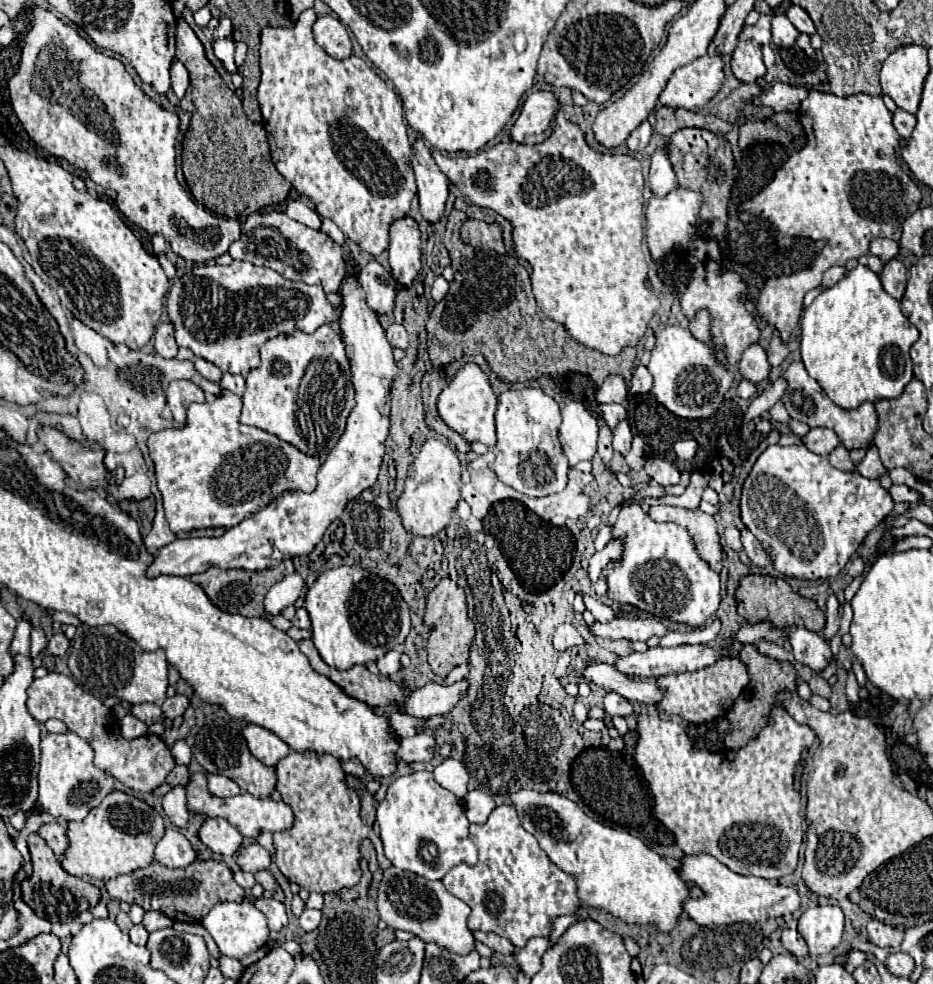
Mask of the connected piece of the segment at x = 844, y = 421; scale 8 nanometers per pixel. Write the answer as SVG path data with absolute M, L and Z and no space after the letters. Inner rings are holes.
M793 362L787 372L783 374L783 378L787 378L789 388L783 394L783 404L789 412L791 418L805 422L809 428L831 428L835 430L835 434L839 436L841 444L847 450L857 450L857 448L869 448L873 444L873 436L877 432L877 410L871 402L863 402L857 410L843 410L837 404L833 404L825 392L821 390L821 386L807 374L805 366L801 362Z

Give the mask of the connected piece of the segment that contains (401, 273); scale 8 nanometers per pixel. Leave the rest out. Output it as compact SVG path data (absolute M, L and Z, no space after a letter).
M399 218L389 228L389 264L399 284L411 286L421 268L421 230L411 218Z

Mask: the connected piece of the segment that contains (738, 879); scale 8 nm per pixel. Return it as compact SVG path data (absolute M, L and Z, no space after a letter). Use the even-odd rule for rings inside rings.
M709 854L699 856L685 856L679 866L679 874L687 882L695 882L703 888L703 898L691 898L685 902L685 912L699 924L699 926L727 926L735 922L763 922L767 918L779 918L785 914L793 914L801 906L801 896L791 886L773 884L767 878L757 876L743 876L729 870L725 864L717 862L717 858Z

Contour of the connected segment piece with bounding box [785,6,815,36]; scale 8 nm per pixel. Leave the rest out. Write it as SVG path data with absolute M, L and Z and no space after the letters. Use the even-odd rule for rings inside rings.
M789 6L785 14L787 14L787 18L791 20L791 24L793 24L799 32L805 32L805 34L809 34L809 36L815 34L815 24L813 24L813 20L809 18L809 14L807 14L801 6Z

